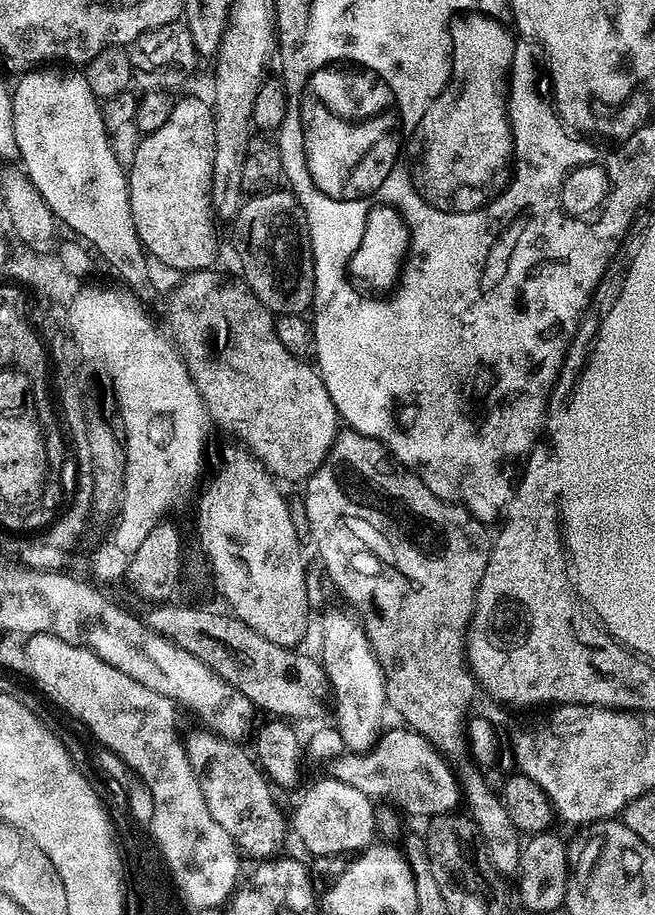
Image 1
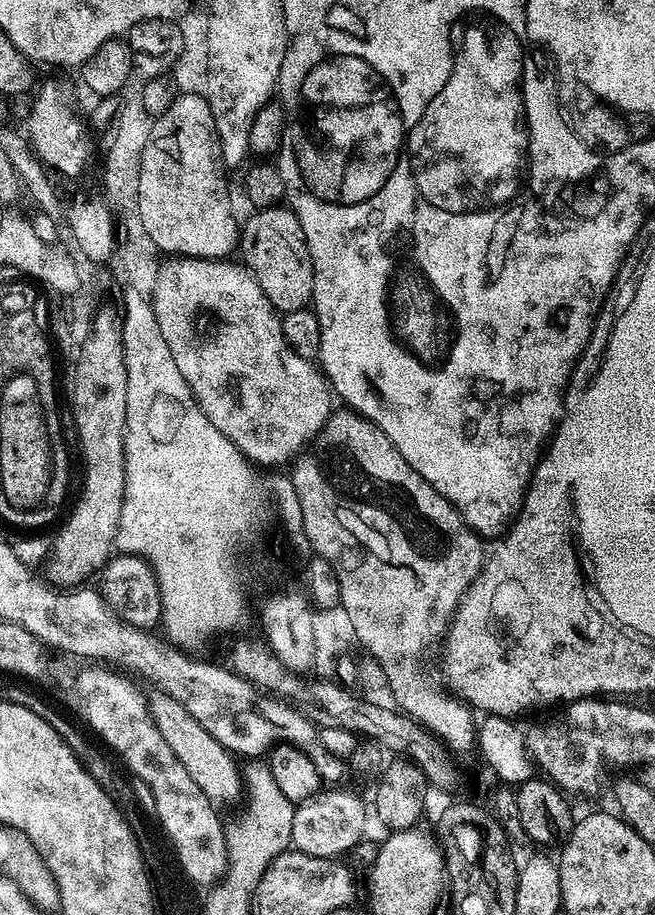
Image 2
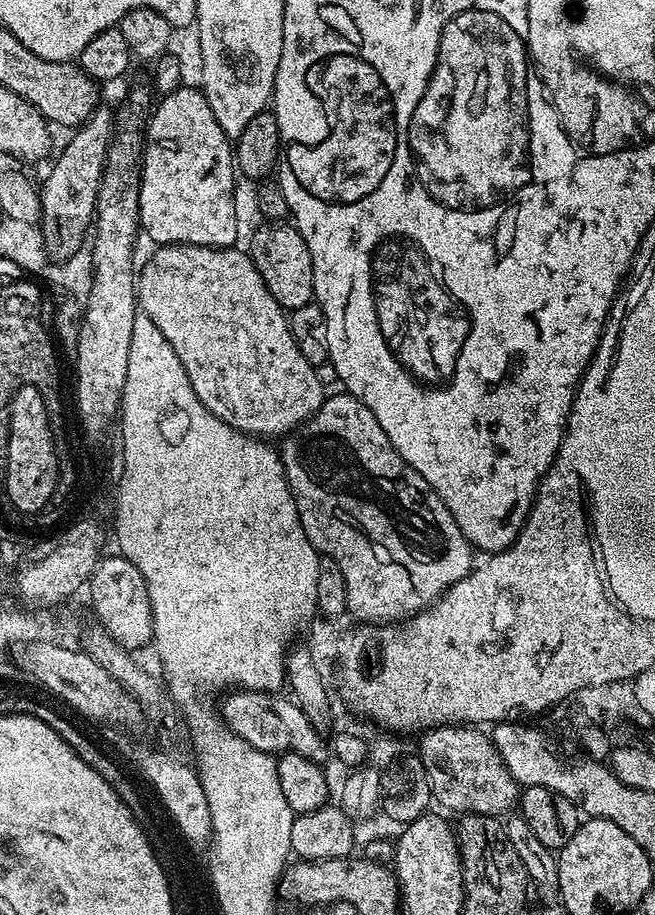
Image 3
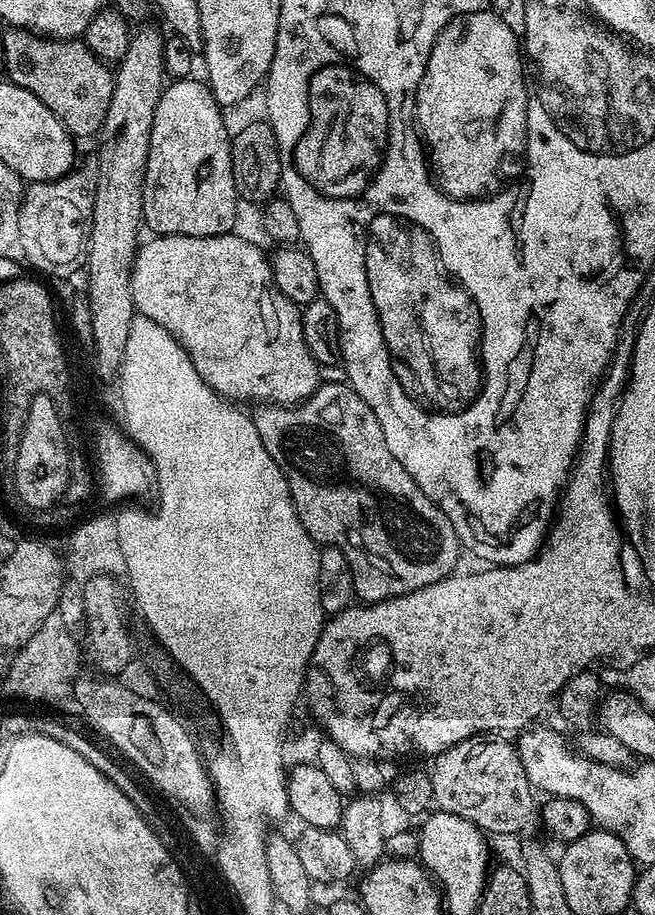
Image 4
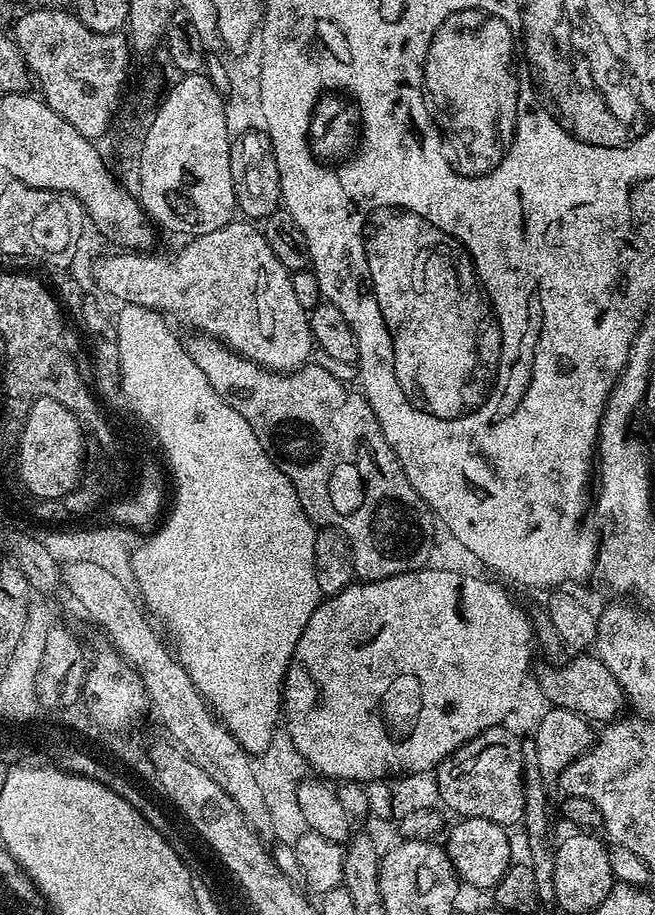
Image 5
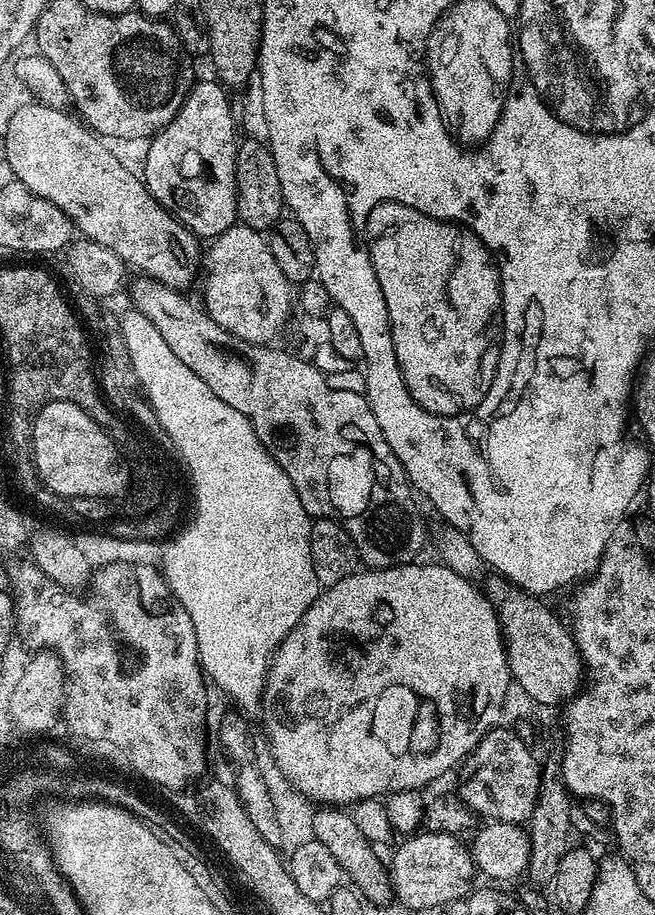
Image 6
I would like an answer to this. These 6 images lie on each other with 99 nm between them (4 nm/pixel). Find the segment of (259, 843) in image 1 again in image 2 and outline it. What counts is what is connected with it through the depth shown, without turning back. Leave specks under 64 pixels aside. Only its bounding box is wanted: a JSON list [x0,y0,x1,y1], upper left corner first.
[153,695,244,806]

